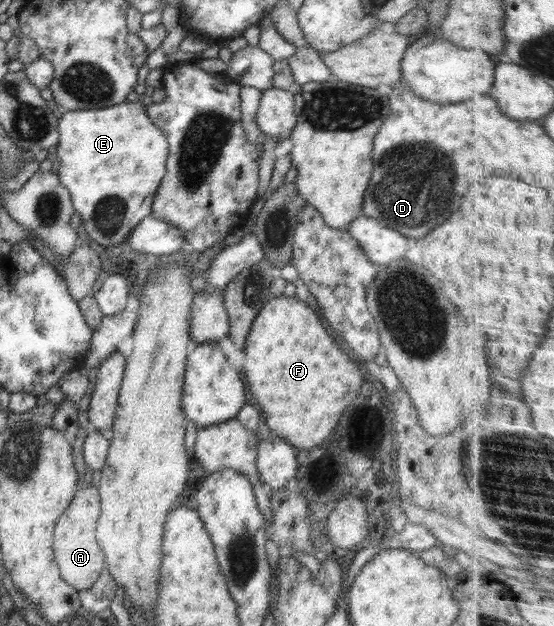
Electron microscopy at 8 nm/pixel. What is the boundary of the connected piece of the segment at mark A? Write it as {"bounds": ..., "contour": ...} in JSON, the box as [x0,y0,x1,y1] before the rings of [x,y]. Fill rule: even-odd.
{"bounds":[54,483,106,590],"contour":[[[92,483],[78,491],[55,525],[54,558],[61,577],[75,590],[89,590],[106,567],[105,556],[97,543],[96,526],[100,517],[101,497]]]}

